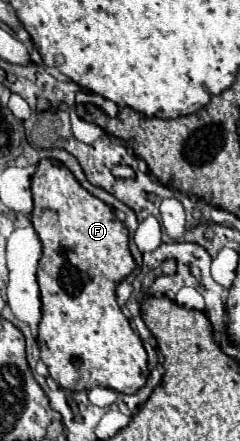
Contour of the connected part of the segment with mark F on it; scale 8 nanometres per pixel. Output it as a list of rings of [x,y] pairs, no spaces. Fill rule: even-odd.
[[[44,158],[38,162],[36,174],[32,176],[32,194],[32,224],[42,240],[42,258],[38,266],[42,300],[38,346],[50,378],[64,390],[90,390],[94,386],[106,386],[122,394],[138,392],[150,376],[148,356],[140,336],[130,328],[128,318],[116,304],[116,286],[136,268],[128,248],[126,226],[116,218],[108,204],[84,190],[72,172],[58,160]]]

